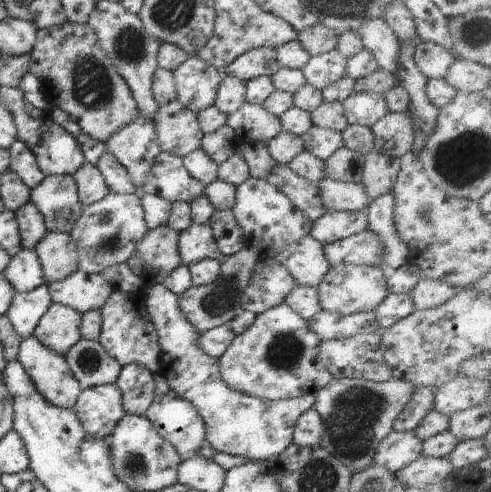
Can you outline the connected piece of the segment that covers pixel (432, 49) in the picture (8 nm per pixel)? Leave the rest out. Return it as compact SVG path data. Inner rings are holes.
M422 41L414 47L413 59L418 70L427 79L444 79L450 64L456 59L440 44Z

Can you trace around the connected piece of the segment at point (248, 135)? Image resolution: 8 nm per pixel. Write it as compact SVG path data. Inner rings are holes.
M250 103L242 104L236 112L227 115L227 125L250 143L267 143L282 131L279 117L264 110L262 105Z

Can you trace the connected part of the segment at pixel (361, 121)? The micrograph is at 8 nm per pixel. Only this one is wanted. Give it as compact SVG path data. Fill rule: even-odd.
M352 93L343 102L344 116L349 124L370 128L389 112L383 95Z

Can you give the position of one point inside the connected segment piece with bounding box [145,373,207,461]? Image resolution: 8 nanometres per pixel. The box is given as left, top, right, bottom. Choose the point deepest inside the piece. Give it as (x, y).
(175, 419)

